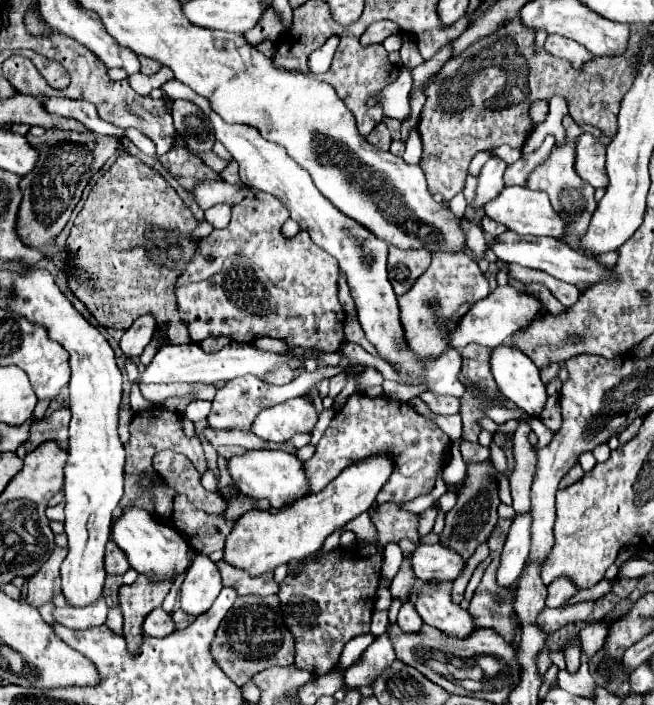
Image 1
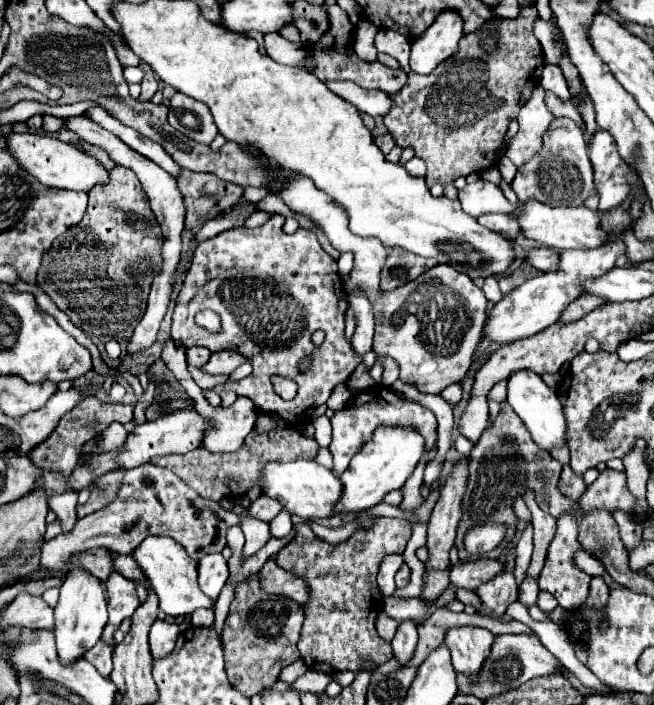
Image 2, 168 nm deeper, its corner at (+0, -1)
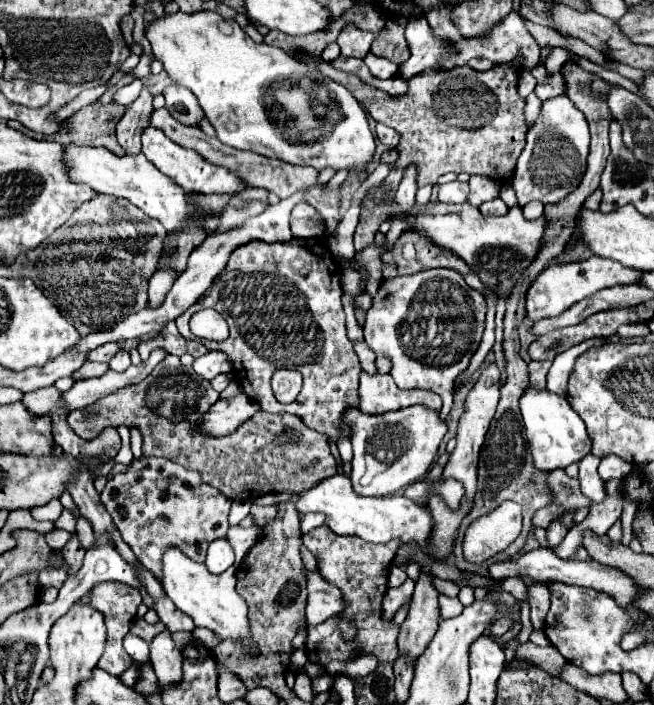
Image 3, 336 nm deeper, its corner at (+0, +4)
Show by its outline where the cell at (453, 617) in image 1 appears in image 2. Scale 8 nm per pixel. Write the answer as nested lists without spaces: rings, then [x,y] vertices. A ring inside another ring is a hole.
[[[464,625],[448,631],[444,645],[450,649],[454,669],[472,677],[488,657],[492,639],[494,635],[482,627]]]

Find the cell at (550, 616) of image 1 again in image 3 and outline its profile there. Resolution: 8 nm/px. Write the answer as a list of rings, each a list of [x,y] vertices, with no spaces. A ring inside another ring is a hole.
[[[432,578],[432,584],[434,588],[440,592],[440,594],[446,594],[446,596],[458,596],[458,586],[450,580],[442,580],[442,578]]]

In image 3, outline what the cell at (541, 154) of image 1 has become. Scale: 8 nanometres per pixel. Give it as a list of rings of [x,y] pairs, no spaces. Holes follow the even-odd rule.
[[[532,92],[532,94],[526,98],[526,108],[524,108],[524,112],[526,112],[526,120],[528,120],[530,126],[532,126],[534,118],[540,114],[540,106],[542,106],[542,102],[540,102],[538,96]]]

